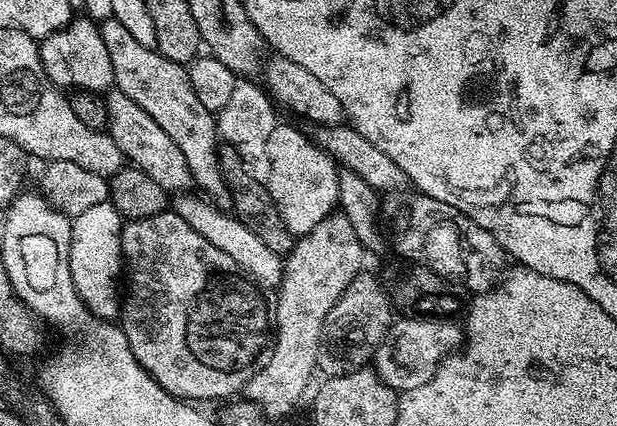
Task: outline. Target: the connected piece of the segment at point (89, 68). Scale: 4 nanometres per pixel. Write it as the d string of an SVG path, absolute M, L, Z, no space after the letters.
M88 17L70 19L63 29L40 40L39 50L43 69L58 89L73 87L77 91L105 93L114 86L111 57L107 54L107 45L103 45L101 28Z

